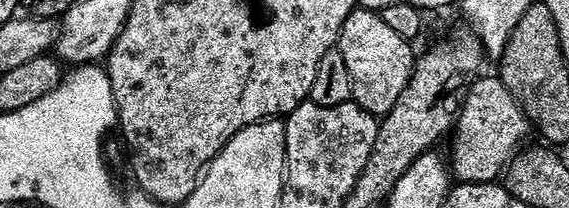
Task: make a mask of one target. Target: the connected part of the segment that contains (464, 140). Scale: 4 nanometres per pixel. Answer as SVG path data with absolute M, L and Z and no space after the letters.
M501 77L481 78L477 79L479 82L475 86L473 83L465 91L458 119L452 130L452 174L462 184L497 183L505 175L514 155L523 149L522 141L530 134L530 122L522 111L523 103L502 83Z

